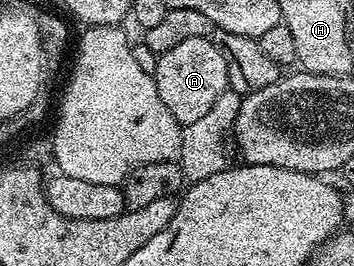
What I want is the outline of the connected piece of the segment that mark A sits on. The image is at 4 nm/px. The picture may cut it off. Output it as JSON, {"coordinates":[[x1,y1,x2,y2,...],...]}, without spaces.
{"coordinates":[[187,38,187,42,179,42,179,46,160,53,152,77,159,90,159,98,163,98,163,106,171,110,171,118,175,118,182,126,198,121,218,101,221,94,230,91,227,62,223,62,223,54,219,54,216,44,209,38]]}

